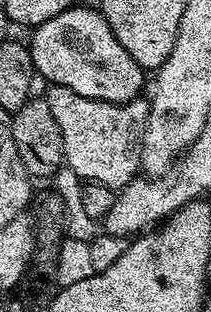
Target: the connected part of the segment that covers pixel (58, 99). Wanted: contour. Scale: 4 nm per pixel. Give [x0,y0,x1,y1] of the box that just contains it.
[43,86,149,189]

